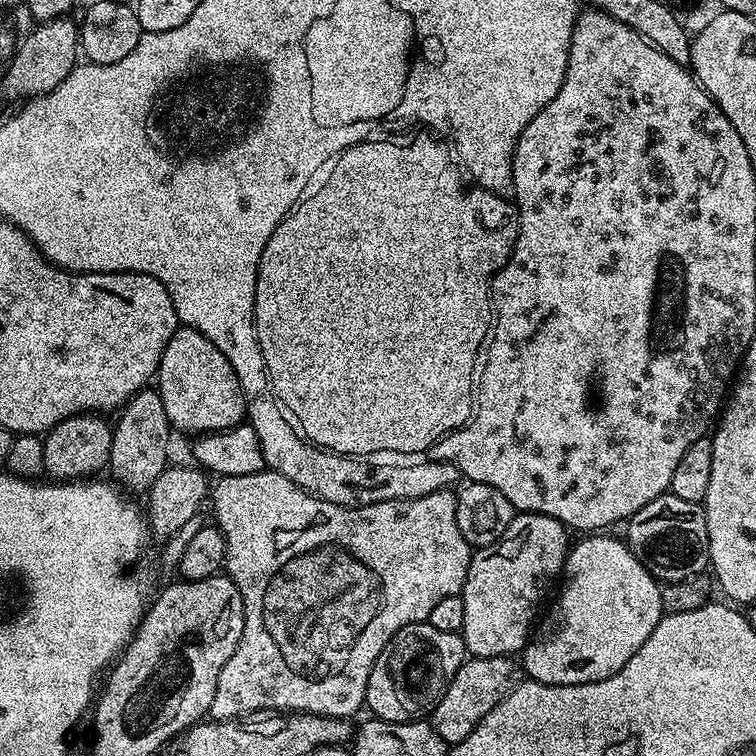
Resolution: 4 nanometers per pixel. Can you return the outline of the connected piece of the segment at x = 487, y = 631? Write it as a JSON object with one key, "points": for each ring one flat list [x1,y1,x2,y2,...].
{"points":[[521,512,492,545,473,551,462,593,466,606,462,635,469,657,515,657,523,653,537,623,536,611,544,600,544,591,555,576,557,579,563,573,570,547,568,536,569,529,562,522,546,514]]}

